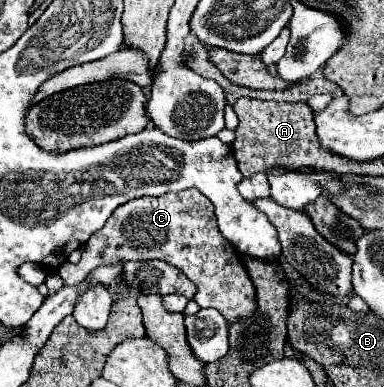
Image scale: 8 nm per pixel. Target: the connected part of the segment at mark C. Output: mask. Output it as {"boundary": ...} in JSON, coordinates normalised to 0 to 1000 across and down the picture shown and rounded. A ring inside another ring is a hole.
{"boundary":[[[487,488],[471,499],[430,499],[419,509],[367,509],[331,519],[294,545],[273,587],[237,607],[211,649],[216,659],[201,685],[164,680],[148,695],[169,736],[195,736],[216,726],[237,695],[305,680],[315,669],[419,669],[477,700],[513,736],[503,773],[523,793],[565,798],[591,835],[648,824],[648,814],[659,814],[669,798],[664,742],[638,700],[638,685],[617,664],[617,649],[602,638],[602,628],[576,612],[555,525],[523,504],[523,494]]]}

